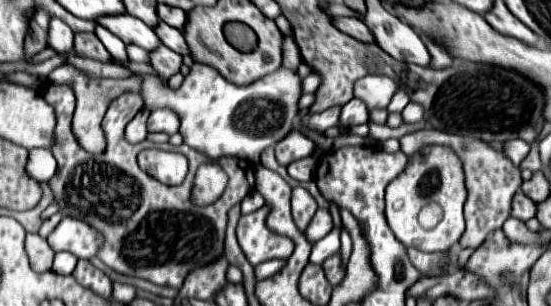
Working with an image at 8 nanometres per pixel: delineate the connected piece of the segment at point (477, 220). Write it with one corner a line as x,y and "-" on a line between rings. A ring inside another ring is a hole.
423,128
423,130
411,132
411,134
403,136
399,142
401,142
401,150
407,156
413,156
413,154
421,152
425,146
433,146
433,144
449,146
459,156
459,160
463,164
465,188
467,188
467,202
465,202
465,224
467,224
467,228
459,240
461,248
467,248
467,246
477,248
479,244
485,242
485,238
489,234
493,234
495,230
499,230
503,226
503,222
509,216
511,200
523,182
519,168
513,166
511,160
503,152
497,152
493,146
489,146
483,140
455,136
455,134
439,132
433,128

